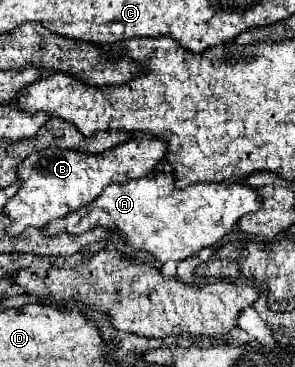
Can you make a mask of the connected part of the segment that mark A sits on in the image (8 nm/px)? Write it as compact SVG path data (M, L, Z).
M154 171L128 183L114 183L102 191L90 205L80 211L66 215L44 227L46 235L60 231L80 235L94 227L108 227L132 243L136 249L146 249L162 263L182 261L196 255L200 249L218 243L226 237L232 227L246 215L260 209L262 197L250 185L240 181L232 183L210 183L210 185L188 185L176 189L172 171Z

